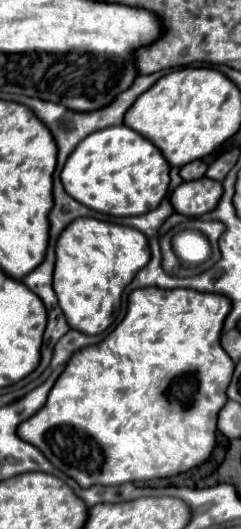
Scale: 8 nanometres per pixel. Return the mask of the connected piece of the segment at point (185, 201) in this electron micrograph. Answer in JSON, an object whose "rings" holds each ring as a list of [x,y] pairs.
{"rings":[[[200,178],[194,182],[182,182],[172,192],[172,206],[176,212],[186,216],[202,216],[206,212],[212,212],[222,196],[222,184],[210,178]]]}

